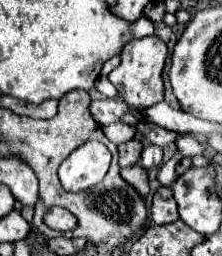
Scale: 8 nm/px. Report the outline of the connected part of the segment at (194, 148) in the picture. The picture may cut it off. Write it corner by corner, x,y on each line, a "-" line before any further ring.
188,134
179,136
175,144
178,152
171,159
177,159
177,163
185,157
192,158
195,155
203,154
205,151
205,147

